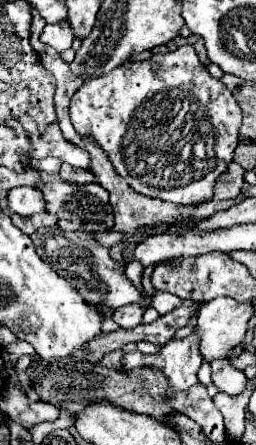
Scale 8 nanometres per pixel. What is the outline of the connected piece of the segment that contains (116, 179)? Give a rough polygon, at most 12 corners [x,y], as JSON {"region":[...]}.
{"region":[[91,138],[83,148],[91,170],[109,192],[111,232],[193,224],[237,202],[211,200],[175,206],[137,194]]}

